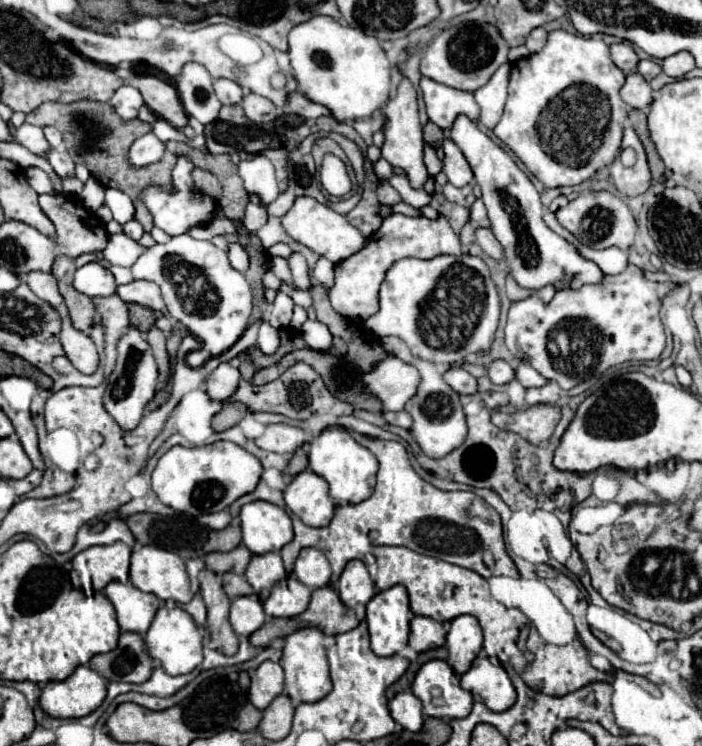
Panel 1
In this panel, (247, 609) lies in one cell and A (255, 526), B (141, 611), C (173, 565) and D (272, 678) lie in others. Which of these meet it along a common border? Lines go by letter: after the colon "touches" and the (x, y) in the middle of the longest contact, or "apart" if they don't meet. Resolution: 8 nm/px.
A: apart
B: apart
C: apart
D: apart

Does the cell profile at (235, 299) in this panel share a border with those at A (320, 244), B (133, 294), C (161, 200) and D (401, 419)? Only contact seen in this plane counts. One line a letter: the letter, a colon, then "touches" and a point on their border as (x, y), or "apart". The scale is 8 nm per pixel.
A: apart
B: touches (158, 288)
C: touches (178, 235)
D: apart

